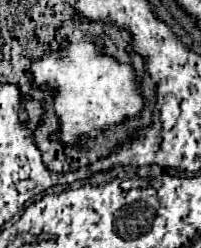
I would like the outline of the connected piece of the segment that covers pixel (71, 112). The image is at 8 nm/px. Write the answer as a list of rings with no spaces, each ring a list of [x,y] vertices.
[[[89,34],[77,42],[63,40],[59,50],[43,54],[43,58],[31,60],[29,72],[35,88],[49,90],[53,98],[53,112],[59,120],[59,130],[49,140],[61,142],[65,148],[85,150],[87,140],[95,140],[105,130],[125,120],[137,118],[143,112],[145,96],[141,82],[135,76],[131,64],[121,64],[117,58],[97,48],[97,36]]]

